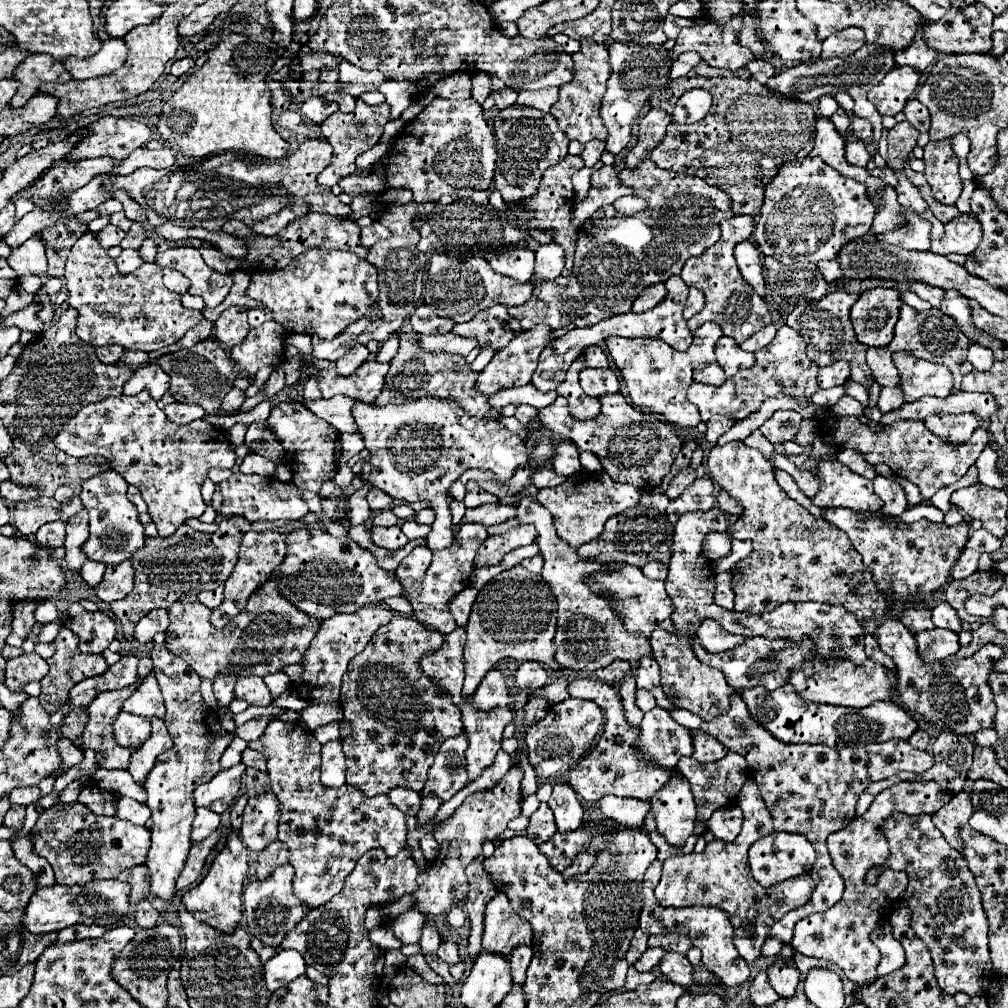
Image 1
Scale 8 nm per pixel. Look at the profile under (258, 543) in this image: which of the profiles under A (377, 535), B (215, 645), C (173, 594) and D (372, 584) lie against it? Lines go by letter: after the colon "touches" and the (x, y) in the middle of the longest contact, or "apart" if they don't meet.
A: apart
B: touches (239, 612)
C: touches (241, 542)
D: touches (284, 557)

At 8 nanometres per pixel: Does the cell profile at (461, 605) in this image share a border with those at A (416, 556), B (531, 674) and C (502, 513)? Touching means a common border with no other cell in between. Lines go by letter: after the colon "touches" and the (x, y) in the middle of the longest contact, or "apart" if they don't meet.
A: apart
B: apart
C: apart

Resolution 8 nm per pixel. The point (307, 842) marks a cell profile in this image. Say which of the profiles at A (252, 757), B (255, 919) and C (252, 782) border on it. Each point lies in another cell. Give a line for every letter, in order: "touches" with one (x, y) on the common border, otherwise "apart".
A: touches (261, 753)
B: touches (293, 890)
C: touches (278, 803)

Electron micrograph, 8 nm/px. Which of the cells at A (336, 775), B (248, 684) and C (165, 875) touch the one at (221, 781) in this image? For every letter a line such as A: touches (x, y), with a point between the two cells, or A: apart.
A: apart
B: apart
C: touches (200, 785)

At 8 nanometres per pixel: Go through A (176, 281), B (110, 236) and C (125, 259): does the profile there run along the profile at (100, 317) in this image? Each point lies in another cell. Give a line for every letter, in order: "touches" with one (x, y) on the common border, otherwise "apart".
A: touches (168, 287)
B: touches (99, 242)
C: touches (127, 273)

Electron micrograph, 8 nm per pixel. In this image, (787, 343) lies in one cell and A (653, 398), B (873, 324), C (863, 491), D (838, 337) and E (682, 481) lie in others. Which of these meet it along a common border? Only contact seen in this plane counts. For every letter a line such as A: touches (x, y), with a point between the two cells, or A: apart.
A: touches (701, 383)
B: apart
C: apart
D: touches (805, 344)
E: apart

